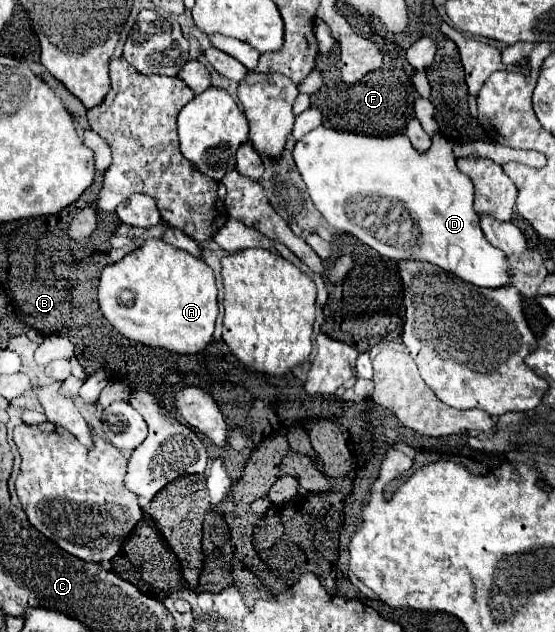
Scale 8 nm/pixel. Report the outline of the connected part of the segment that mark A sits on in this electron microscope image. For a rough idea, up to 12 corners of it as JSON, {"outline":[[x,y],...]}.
{"outline":[[158,238],[102,270],[126,338],[180,354],[212,342],[212,268]]}

